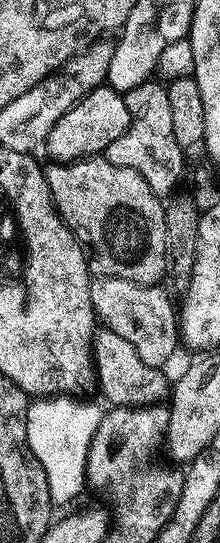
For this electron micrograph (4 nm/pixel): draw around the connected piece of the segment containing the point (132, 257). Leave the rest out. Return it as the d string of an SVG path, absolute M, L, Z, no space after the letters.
M104 155L74 160L72 164L49 162L44 165L45 177L53 205L61 220L68 226L91 257L89 270L93 276L127 278L136 284L157 284L167 276L169 243L165 233L165 211L162 197L147 186L147 182L135 170L115 166Z

